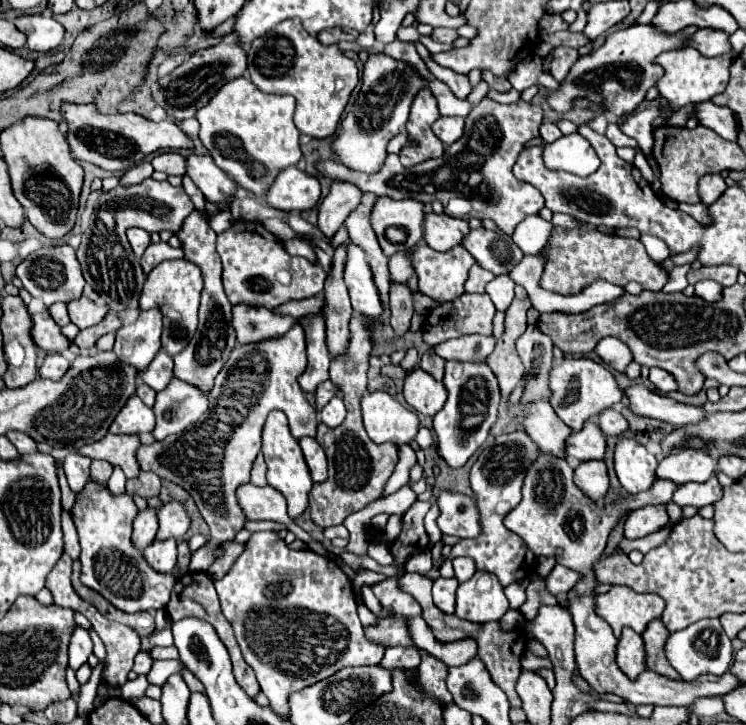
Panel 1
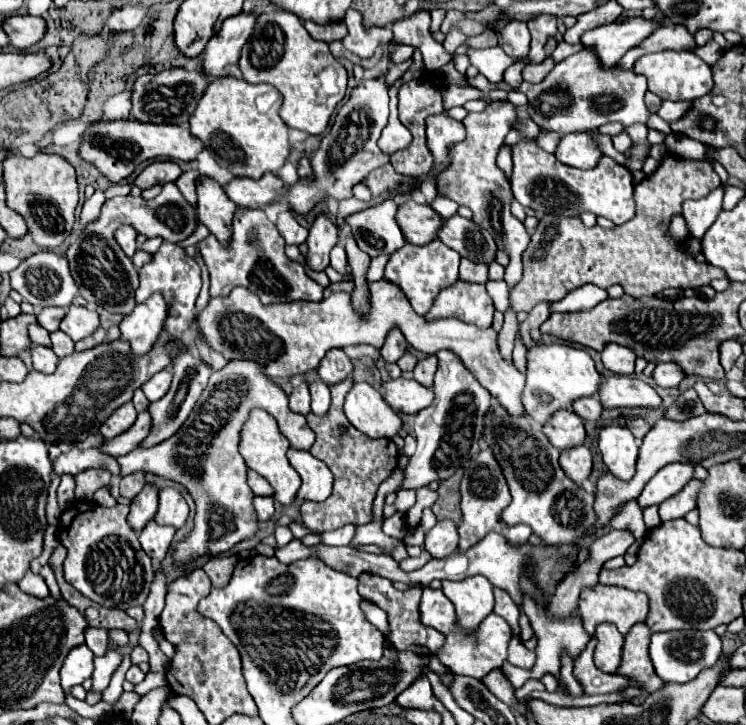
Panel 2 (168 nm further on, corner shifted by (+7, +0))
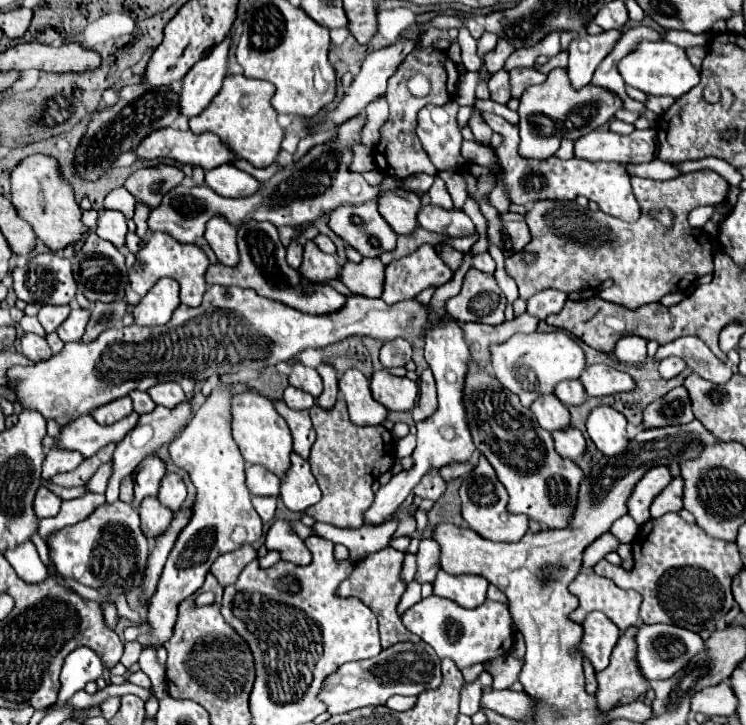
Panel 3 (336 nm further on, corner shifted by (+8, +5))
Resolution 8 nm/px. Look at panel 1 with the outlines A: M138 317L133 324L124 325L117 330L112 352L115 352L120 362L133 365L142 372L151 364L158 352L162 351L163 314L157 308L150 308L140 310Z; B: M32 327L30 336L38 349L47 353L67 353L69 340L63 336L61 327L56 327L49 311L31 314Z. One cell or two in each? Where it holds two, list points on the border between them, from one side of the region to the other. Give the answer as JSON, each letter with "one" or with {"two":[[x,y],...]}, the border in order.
{"A":"one","B":"one"}

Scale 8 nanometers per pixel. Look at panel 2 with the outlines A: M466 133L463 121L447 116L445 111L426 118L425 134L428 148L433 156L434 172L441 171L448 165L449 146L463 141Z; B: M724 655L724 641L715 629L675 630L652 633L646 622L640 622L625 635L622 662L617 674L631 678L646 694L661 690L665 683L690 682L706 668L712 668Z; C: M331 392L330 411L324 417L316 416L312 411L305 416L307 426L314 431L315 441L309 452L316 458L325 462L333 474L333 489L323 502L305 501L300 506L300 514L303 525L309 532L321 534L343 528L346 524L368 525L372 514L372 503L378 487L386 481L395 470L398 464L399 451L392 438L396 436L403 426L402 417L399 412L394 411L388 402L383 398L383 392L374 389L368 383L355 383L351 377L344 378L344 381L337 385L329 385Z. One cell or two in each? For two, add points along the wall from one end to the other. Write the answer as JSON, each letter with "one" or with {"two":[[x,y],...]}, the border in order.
{"A":"one","B":{"two":[[653,633],[648,642],[649,658],[655,672],[665,682]]},"C":{"two":[[355,383],[344,396],[342,408],[345,416],[366,436],[391,439]]}}

